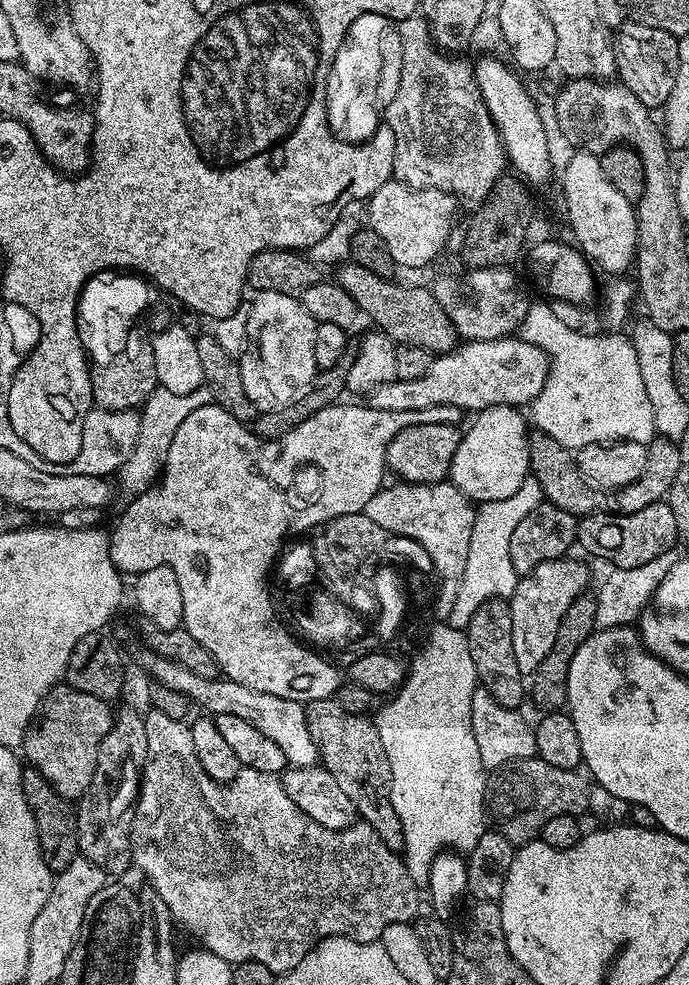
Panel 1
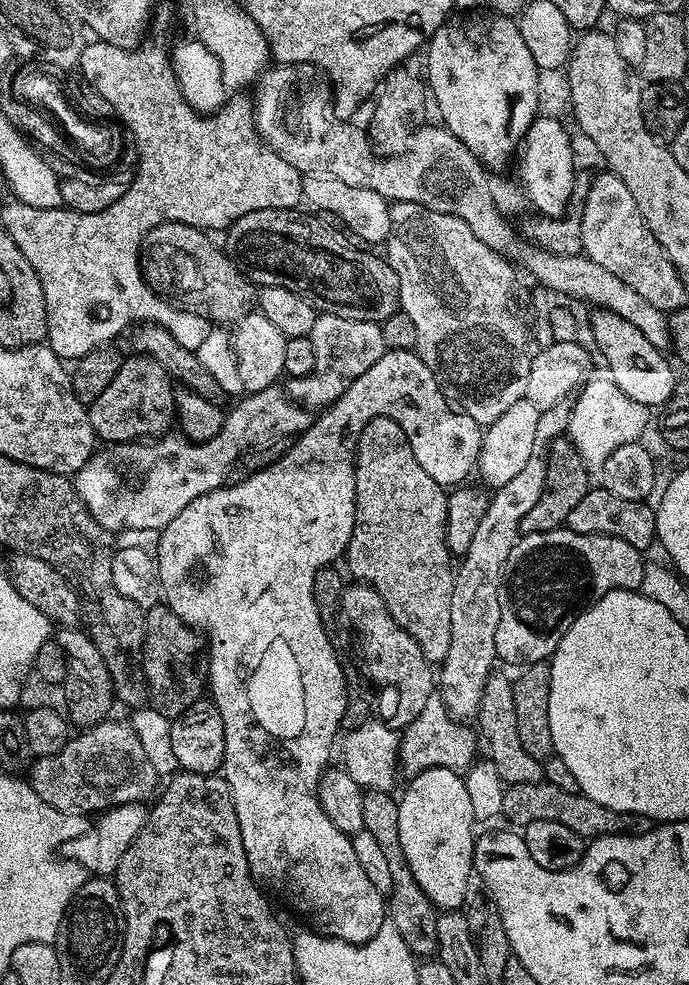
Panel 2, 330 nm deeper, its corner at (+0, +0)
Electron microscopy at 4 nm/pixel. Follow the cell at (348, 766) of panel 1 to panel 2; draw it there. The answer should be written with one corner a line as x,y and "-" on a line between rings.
368,790
364,793
362,802
362,818
364,831
374,834
374,842
382,846
382,854
386,854
386,863
390,865
390,882
392,890
386,900
387,919
402,934
402,942
417,958
432,958
436,956
438,946
438,909
426,898
422,886
414,874
410,874
410,866
406,862
406,854
402,854
402,838
398,838
398,800
395,795
384,790

